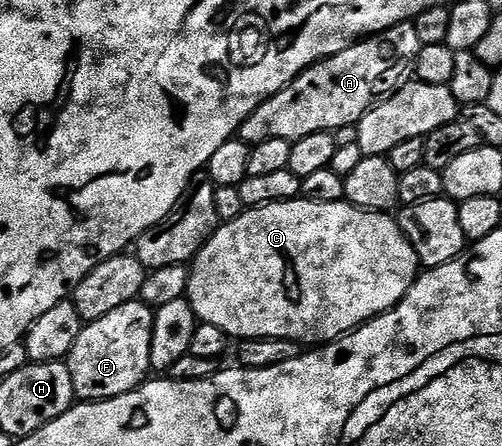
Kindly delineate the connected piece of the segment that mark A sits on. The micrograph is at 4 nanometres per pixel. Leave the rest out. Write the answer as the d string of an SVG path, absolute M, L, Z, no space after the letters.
M404 21L349 45L346 51L302 71L286 88L262 102L242 123L239 140L251 146L266 143L266 139L294 142L306 139L306 135L332 133L347 125L359 125L362 115L377 101L391 97L413 80L420 47L418 31L412 21Z

